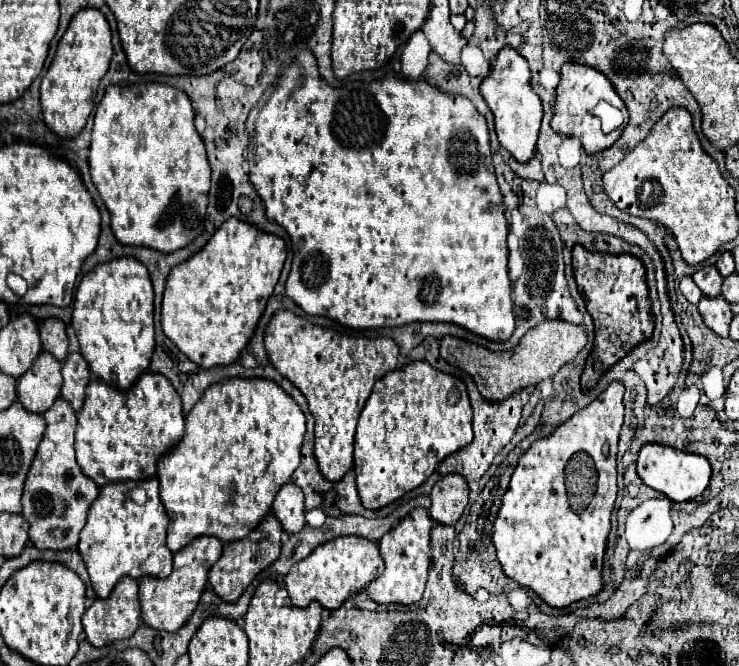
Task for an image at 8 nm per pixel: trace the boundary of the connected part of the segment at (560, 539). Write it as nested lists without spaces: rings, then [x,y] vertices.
[[[612,381],[600,397],[562,423],[550,437],[538,439],[530,451],[520,457],[510,479],[510,489],[506,491],[494,521],[494,545],[504,573],[518,585],[530,587],[550,607],[564,609],[570,603],[594,597],[604,589],[602,559],[616,501],[616,453],[624,421],[622,395],[622,383]]]

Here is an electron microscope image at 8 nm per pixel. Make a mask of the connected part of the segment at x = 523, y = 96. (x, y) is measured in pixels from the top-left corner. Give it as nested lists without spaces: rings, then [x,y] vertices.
[[[504,47],[496,57],[490,77],[482,81],[480,93],[494,113],[494,125],[500,145],[508,149],[518,163],[528,163],[536,151],[536,139],[542,121],[542,105],[540,97],[532,89],[532,73],[528,69],[526,59],[520,57],[514,49]]]

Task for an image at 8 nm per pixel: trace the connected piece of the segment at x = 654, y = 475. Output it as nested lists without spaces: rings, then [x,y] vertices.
[[[648,443],[642,447],[638,455],[638,477],[664,497],[668,497],[674,503],[682,501],[694,501],[704,493],[704,489],[710,483],[710,463],[702,455],[692,455],[678,451],[674,447],[664,447],[656,443]]]

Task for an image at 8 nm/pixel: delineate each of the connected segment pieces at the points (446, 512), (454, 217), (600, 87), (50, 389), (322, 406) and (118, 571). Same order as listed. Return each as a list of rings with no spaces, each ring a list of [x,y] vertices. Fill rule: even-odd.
[[[444,475],[432,487],[430,517],[442,525],[454,525],[468,505],[468,483],[460,475]]]
[[[306,49],[300,51],[294,61],[280,73],[278,81],[262,95],[248,117],[250,147],[250,181],[264,203],[264,213],[270,221],[282,225],[292,239],[292,269],[286,281],[288,297],[300,305],[308,315],[330,317],[352,329],[370,327],[398,327],[414,321],[444,321],[460,325],[488,341],[508,341],[514,333],[514,313],[512,313],[512,283],[508,279],[508,223],[504,223],[502,193],[496,181],[488,127],[486,119],[476,111],[476,107],[460,95],[444,93],[432,87],[424,79],[398,79],[386,77],[382,81],[360,83],[354,81],[346,87],[330,87],[322,81],[314,55]]]
[[[564,63],[562,65],[562,71],[560,71],[560,85],[556,89],[556,103],[554,103],[554,117],[550,121],[552,129],[562,133],[562,135],[568,135],[568,137],[576,137],[582,141],[584,145],[584,151],[588,155],[592,153],[598,153],[602,149],[608,149],[618,137],[620,133],[618,131],[612,131],[612,133],[602,133],[600,129],[588,129],[588,115],[590,111],[594,109],[594,105],[598,101],[608,101],[610,105],[616,105],[624,117],[628,119],[628,111],[626,111],[626,105],[624,101],[618,97],[618,93],[614,91],[614,87],[610,85],[610,81],[598,73],[596,69],[588,67],[588,65],[580,65],[580,63]]]
[[[42,351],[38,361],[18,379],[18,401],[26,411],[42,415],[60,397],[60,367],[62,363],[54,355]]]
[[[278,311],[264,335],[266,353],[272,365],[290,379],[308,399],[316,419],[314,457],[328,481],[338,481],[352,469],[354,433],[360,411],[370,397],[374,383],[398,365],[398,345],[390,337],[348,337],[334,329],[318,327],[290,311]]]
[[[158,479],[104,485],[98,501],[94,501],[90,507],[88,521],[78,543],[78,551],[86,563],[96,595],[100,599],[108,599],[114,585],[122,577],[134,577],[138,581],[146,575],[152,575],[164,579],[172,571],[172,553],[166,547],[166,529],[168,517],[158,495]],[[136,487],[146,491],[148,499],[144,505],[134,503],[130,497],[130,491]]]

